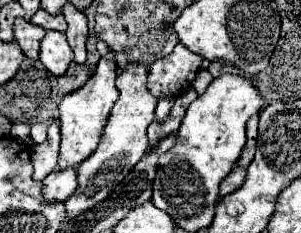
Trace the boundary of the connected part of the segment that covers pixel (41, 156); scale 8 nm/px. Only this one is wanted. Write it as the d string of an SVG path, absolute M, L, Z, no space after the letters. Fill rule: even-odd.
M54 120L47 131L47 140L36 145L30 151L30 160L34 166L34 180L44 180L50 172L58 170L58 156L60 150L60 121Z

